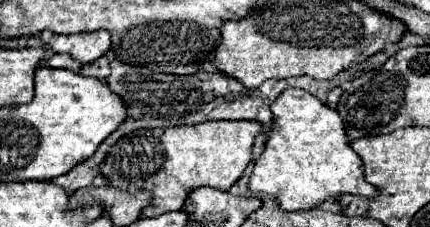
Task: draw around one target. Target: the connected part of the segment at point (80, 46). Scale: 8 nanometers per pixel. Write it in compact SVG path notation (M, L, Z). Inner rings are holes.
M105 29L75 35L59 35L53 31L43 31L41 41L55 53L67 53L83 65L93 63L111 49L111 37Z

